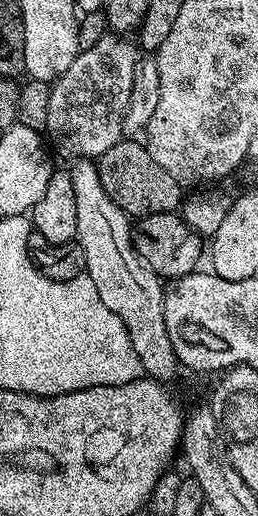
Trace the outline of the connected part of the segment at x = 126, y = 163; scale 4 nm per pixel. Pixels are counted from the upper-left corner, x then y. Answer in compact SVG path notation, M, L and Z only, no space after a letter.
M120 140L97 158L101 184L111 199L132 219L138 220L150 214L170 214L180 209L185 197L184 187L169 176L157 160L139 140Z

